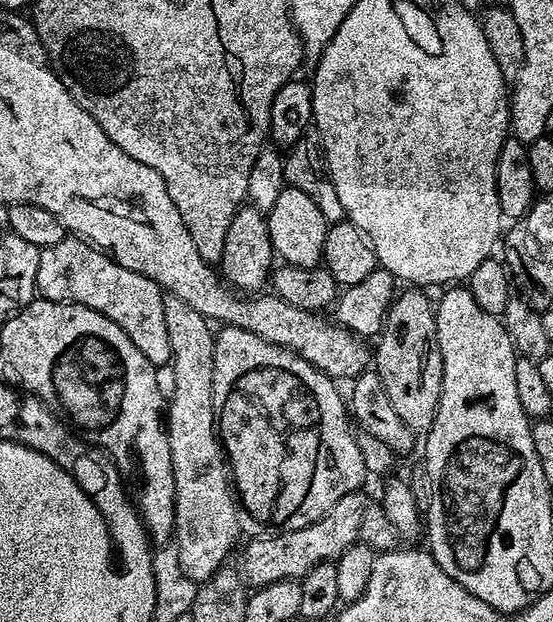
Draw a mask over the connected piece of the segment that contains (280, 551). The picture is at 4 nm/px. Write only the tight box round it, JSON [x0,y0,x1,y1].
[240,490,368,589]

